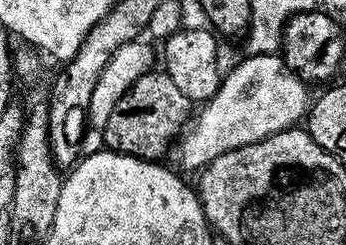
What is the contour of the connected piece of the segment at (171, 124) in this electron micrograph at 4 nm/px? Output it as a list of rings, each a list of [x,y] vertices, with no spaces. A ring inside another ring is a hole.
[[[152,69],[144,73],[128,89],[120,101],[116,101],[116,109],[108,116],[108,121],[100,128],[100,135],[107,148],[118,151],[122,155],[134,155],[137,159],[147,161],[161,160],[168,148],[181,134],[182,129],[192,118],[192,101],[180,93],[180,88],[168,77],[165,70]]]

